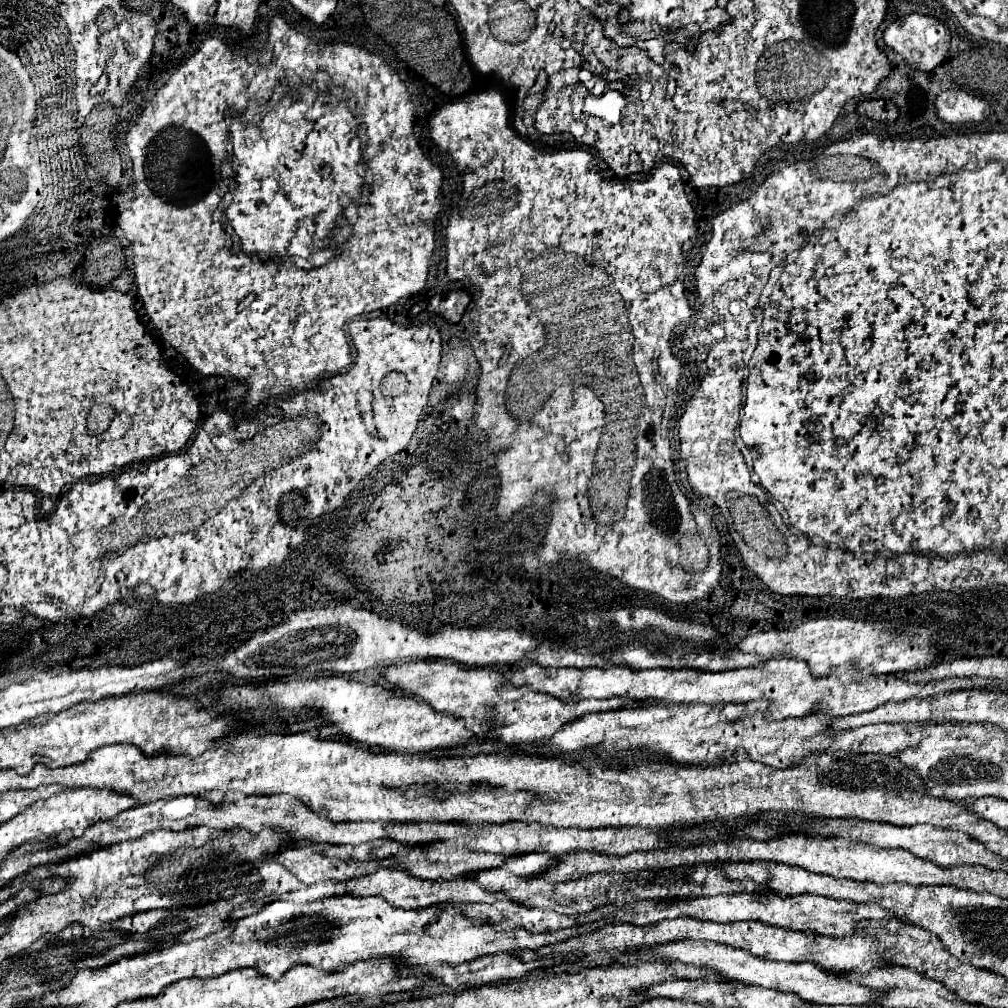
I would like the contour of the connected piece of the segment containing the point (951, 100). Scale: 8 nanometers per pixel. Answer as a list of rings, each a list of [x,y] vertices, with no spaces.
[[[943,91],[935,99],[937,117],[949,125],[965,125],[965,123],[981,123],[987,119],[991,107],[987,101],[979,99],[973,93],[965,91]]]

